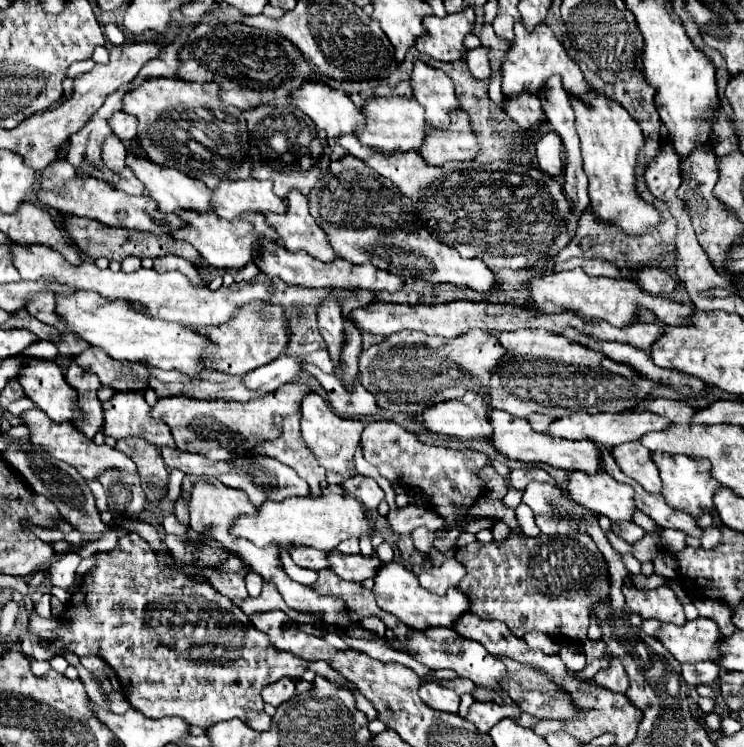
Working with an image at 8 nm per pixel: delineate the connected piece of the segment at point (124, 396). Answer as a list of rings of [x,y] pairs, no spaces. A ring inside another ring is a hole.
[[[142,391],[116,393],[104,407],[104,433],[114,439],[142,437],[156,447],[176,447],[168,425],[156,421],[150,411]]]

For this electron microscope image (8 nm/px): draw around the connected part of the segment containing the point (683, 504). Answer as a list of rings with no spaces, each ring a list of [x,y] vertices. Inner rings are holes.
[[[652,453],[652,461],[656,463],[658,471],[660,471],[660,477],[662,477],[662,495],[666,499],[666,503],[674,509],[680,509],[692,517],[698,517],[702,513],[710,513],[714,509],[714,503],[712,503],[712,497],[714,493],[722,487],[710,473],[708,473],[708,467],[704,465],[698,465],[696,461],[684,457],[684,455],[666,455],[666,453]]]

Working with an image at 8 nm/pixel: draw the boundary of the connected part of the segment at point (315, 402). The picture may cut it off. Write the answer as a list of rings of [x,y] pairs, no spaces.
[[[308,393],[304,397],[304,401],[302,401],[302,423],[300,423],[300,431],[302,431],[302,437],[304,437],[306,445],[314,451],[318,463],[326,471],[352,473],[348,469],[348,463],[354,461],[354,451],[360,445],[360,435],[364,431],[364,423],[362,421],[338,417],[320,395]]]

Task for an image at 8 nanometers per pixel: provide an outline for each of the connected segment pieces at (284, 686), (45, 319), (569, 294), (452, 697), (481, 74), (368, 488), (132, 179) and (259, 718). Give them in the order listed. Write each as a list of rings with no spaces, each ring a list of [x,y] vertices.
[[[282,677],[276,683],[270,683],[262,689],[262,699],[274,707],[278,707],[280,703],[292,699],[296,695],[294,691],[294,681],[290,677]]]
[[[42,291],[42,293],[34,295],[32,301],[28,303],[30,315],[34,315],[36,319],[40,319],[46,325],[58,325],[58,329],[62,333],[66,333],[64,325],[60,325],[60,321],[56,321],[56,313],[52,313],[52,309],[56,309],[56,297],[52,291]]]
[[[582,269],[548,273],[544,277],[536,277],[530,281],[532,305],[544,313],[560,313],[574,311],[586,323],[606,321],[618,329],[626,329],[640,319],[640,309],[646,309],[656,315],[658,321],[666,325],[688,325],[690,315],[696,311],[692,305],[684,305],[666,297],[656,297],[640,289],[640,285],[632,279],[612,279],[612,277],[590,277]]]
[[[422,683],[420,687],[420,699],[438,711],[450,711],[450,713],[458,713],[458,705],[460,705],[460,697],[452,691],[446,689],[438,683]]]
[[[476,47],[476,49],[470,49],[466,53],[466,63],[470,67],[470,73],[476,77],[476,79],[488,79],[490,73],[492,73],[492,67],[490,67],[490,47]]]
[[[360,474],[351,477],[348,481],[344,481],[342,489],[348,495],[354,496],[368,509],[376,509],[385,497],[383,490],[373,478]]]
[[[128,167],[118,175],[118,187],[132,195],[144,195],[144,187],[140,185],[140,181],[136,181],[136,175]]]
[[[248,711],[246,721],[248,721],[248,725],[252,725],[252,729],[264,731],[270,725],[270,715],[266,715],[264,711]]]

